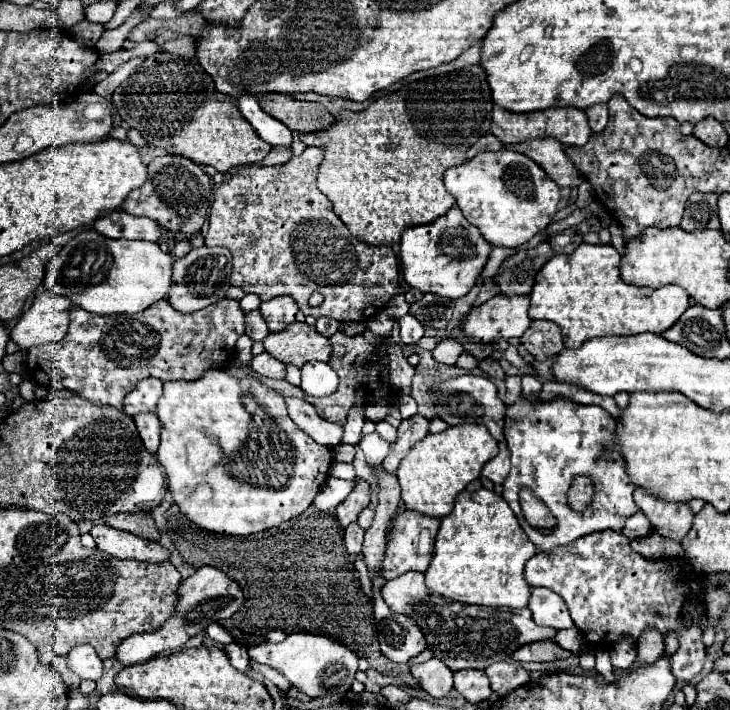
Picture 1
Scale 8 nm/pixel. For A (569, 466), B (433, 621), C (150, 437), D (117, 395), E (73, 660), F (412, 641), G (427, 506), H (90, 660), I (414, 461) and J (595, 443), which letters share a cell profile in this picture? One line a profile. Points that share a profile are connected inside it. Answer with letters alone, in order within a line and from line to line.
A J
B
C
D
E H
F
G I

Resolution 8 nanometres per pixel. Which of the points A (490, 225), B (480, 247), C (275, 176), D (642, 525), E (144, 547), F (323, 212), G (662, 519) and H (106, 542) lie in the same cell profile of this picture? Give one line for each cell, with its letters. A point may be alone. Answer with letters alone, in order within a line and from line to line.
A
B
C F
D
E H
G

